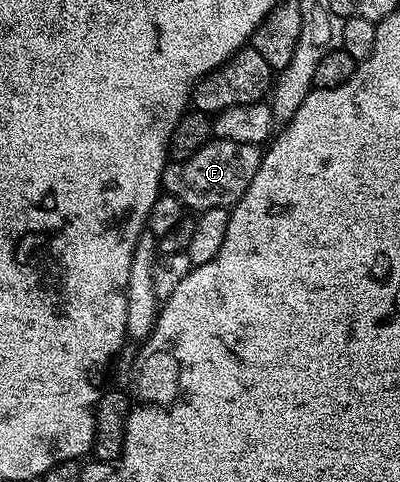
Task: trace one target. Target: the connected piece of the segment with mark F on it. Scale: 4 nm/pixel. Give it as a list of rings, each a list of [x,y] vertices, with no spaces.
[[[212,138],[197,154],[184,160],[171,160],[163,170],[162,191],[168,196],[177,198],[184,209],[196,208],[199,212],[207,212],[210,208],[230,210],[249,190],[249,182],[253,182],[253,174],[257,174],[261,159],[261,148],[257,144],[233,142]]]

